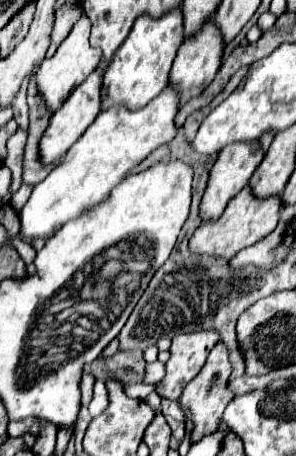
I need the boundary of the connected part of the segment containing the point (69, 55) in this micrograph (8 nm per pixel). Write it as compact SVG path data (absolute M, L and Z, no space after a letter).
M82 16L74 24L68 38L60 44L56 54L52 58L44 58L38 64L38 68L36 68L36 84L38 84L38 90L40 90L40 98L42 98L42 102L44 102L44 106L46 106L46 110L50 114L54 114L64 104L64 100L70 96L70 92L98 68L98 64L102 60L102 54L100 54L98 48L90 46L88 38L90 38L90 22L88 22L86 16Z

